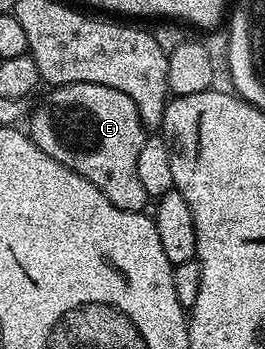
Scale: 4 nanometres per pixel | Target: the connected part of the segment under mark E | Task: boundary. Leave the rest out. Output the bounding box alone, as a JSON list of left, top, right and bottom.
[28,82,148,212]

